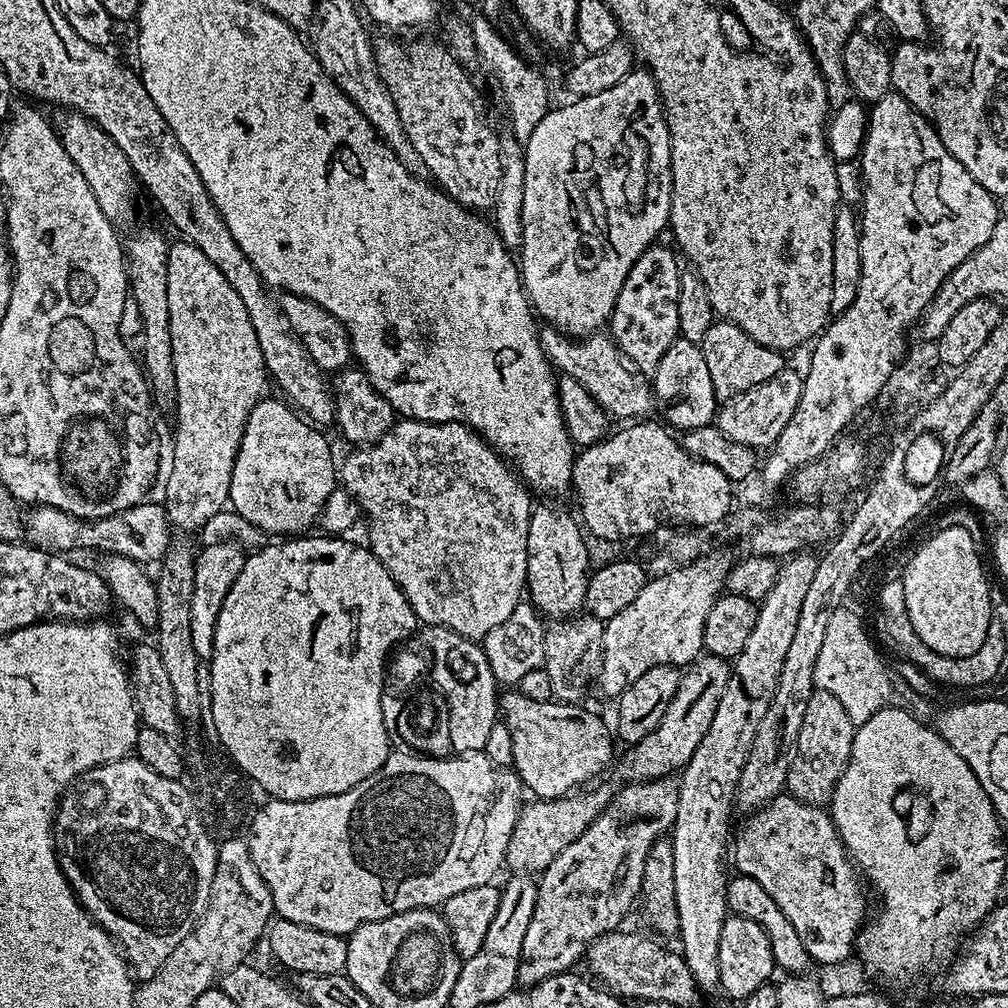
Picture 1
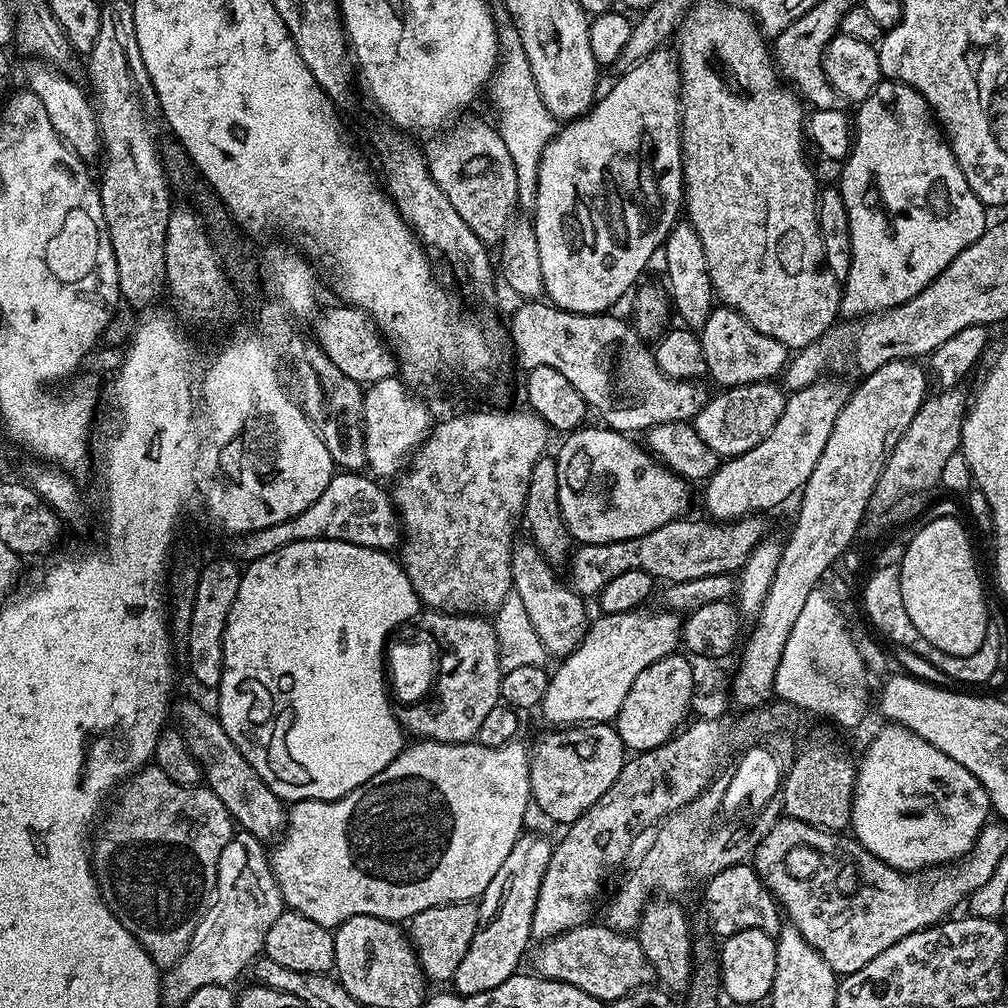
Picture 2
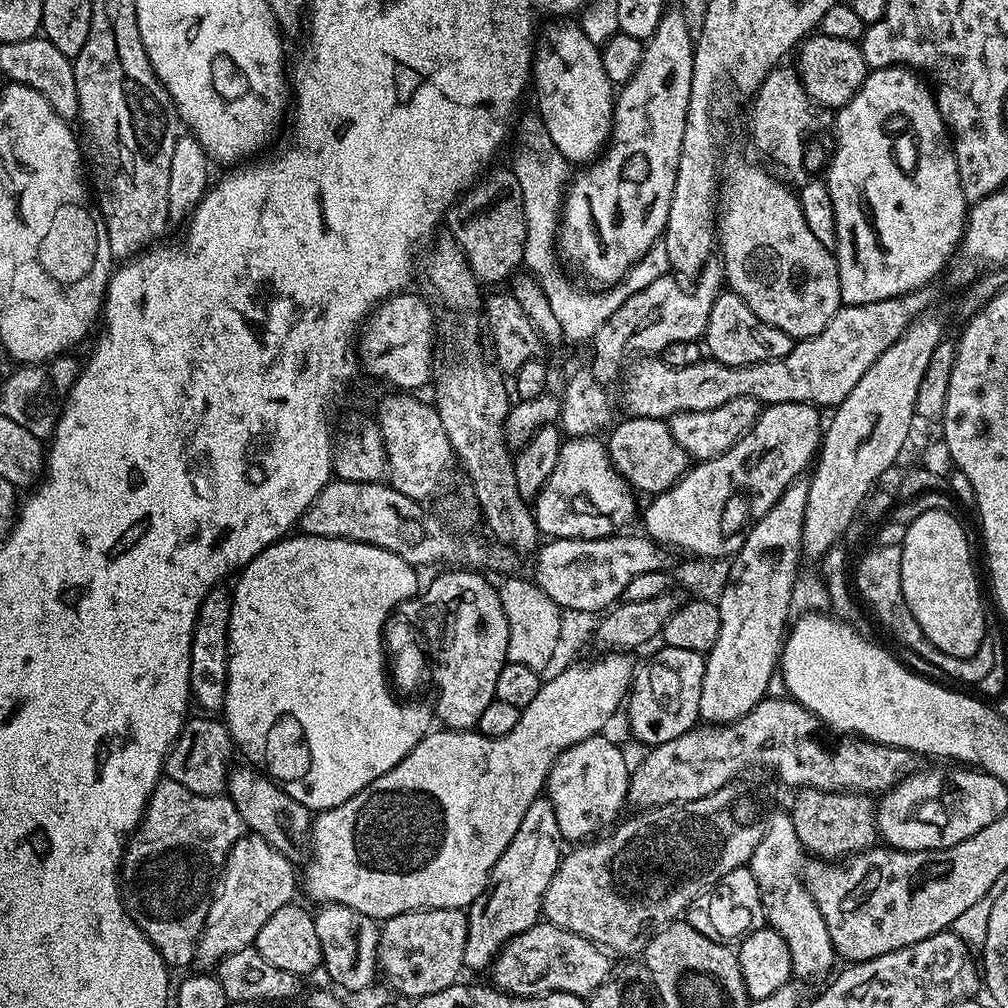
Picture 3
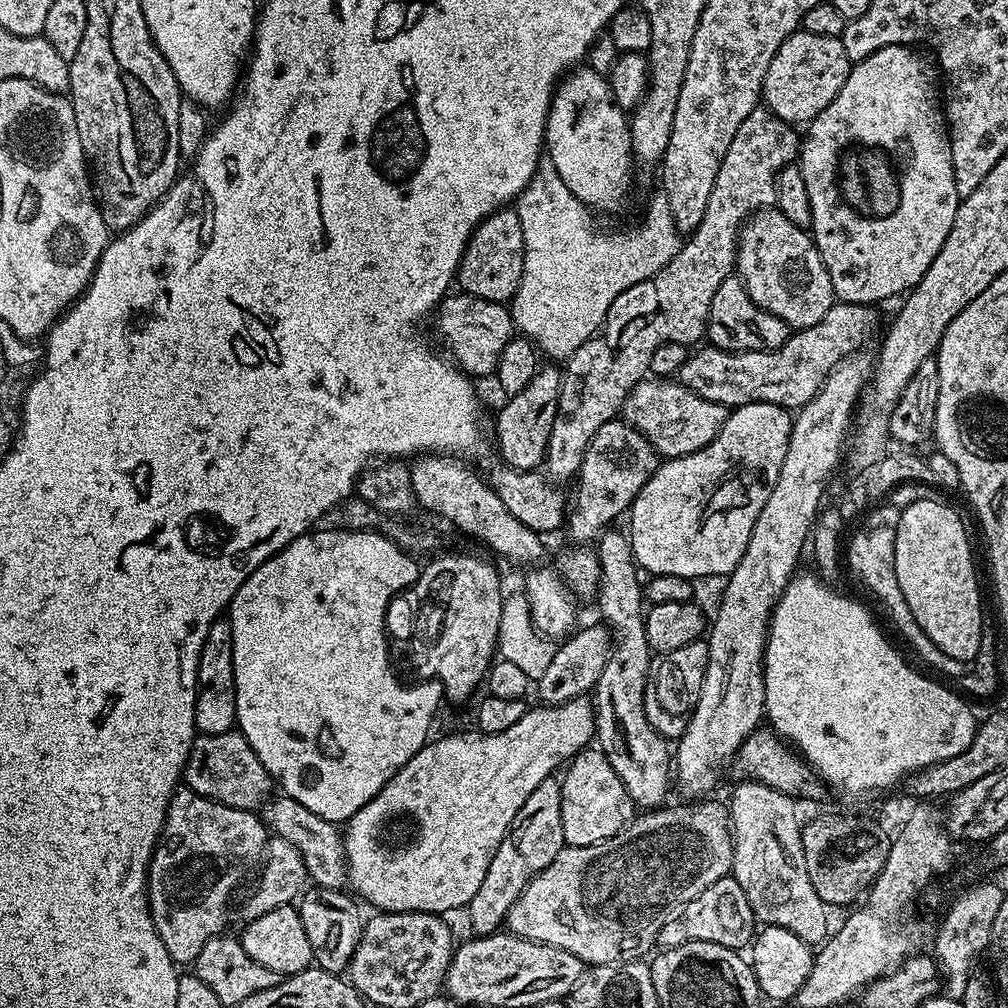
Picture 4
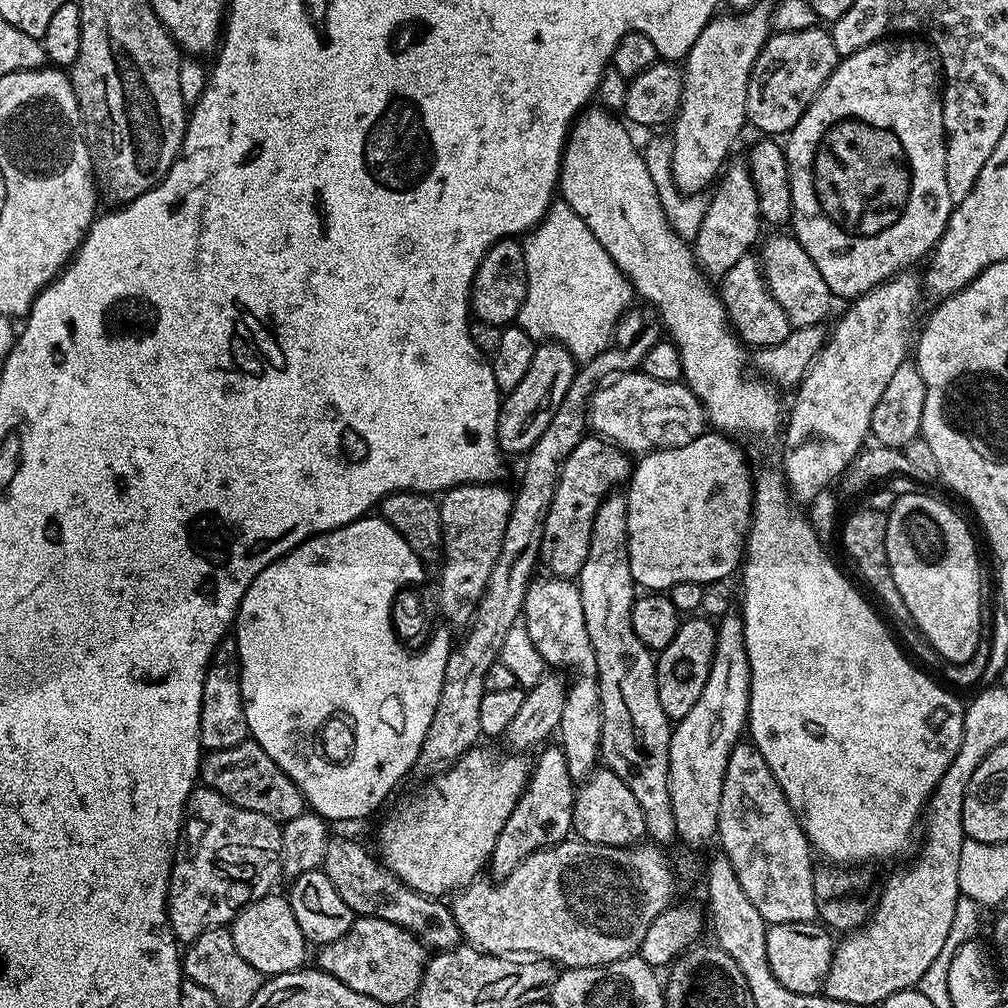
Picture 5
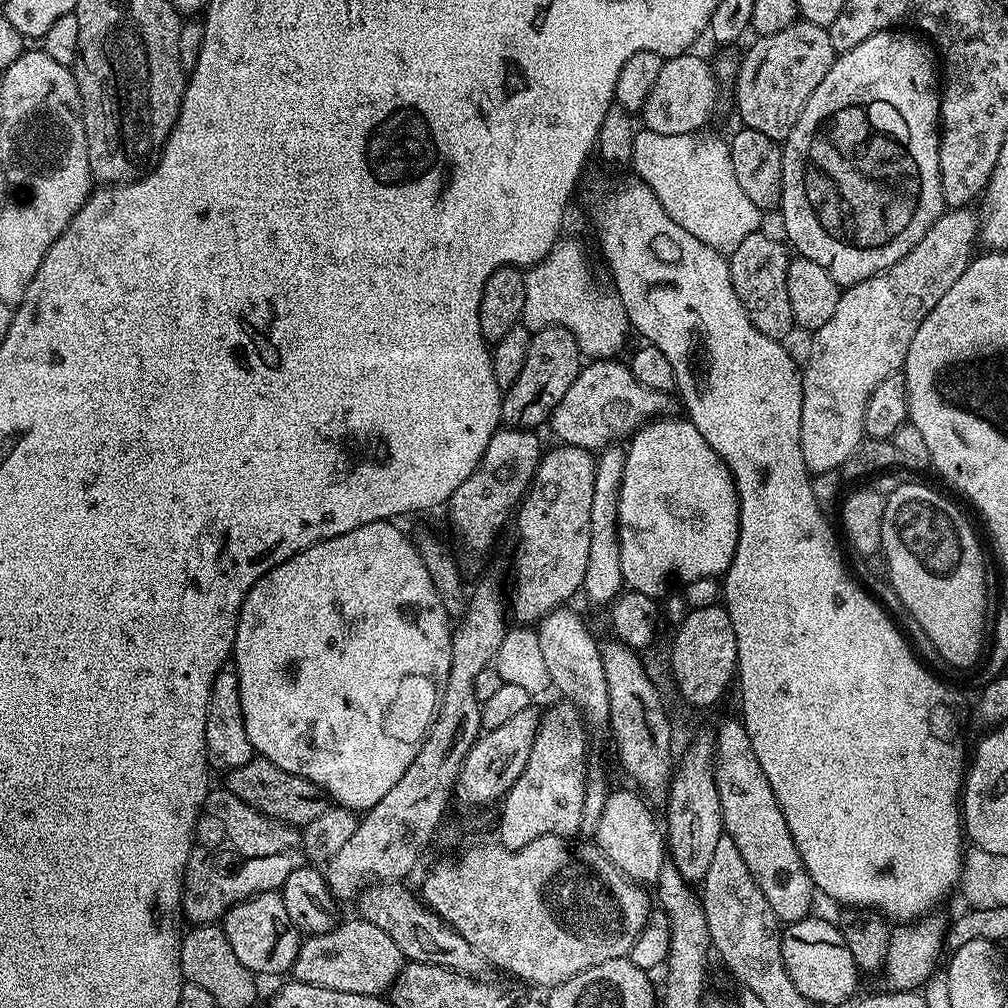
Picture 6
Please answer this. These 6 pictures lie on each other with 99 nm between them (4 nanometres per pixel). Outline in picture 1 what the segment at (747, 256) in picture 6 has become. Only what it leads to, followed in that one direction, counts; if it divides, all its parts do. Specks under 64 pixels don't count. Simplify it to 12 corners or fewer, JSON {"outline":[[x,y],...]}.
{"outline":[[713,322],[699,342],[717,401],[774,378],[786,360]]}

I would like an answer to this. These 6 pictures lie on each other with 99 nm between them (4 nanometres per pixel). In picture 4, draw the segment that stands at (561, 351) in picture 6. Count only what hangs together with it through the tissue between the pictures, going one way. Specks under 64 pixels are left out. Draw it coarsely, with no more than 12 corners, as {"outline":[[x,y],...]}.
{"outline":[[537,367],[496,416],[505,465],[544,463],[562,372]]}

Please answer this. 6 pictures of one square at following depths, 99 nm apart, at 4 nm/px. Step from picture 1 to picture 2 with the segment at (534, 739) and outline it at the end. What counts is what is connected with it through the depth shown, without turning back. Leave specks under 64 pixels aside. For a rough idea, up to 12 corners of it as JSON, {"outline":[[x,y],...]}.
{"outline":[[608,722],[530,748],[531,803],[567,826],[614,786],[626,749]]}

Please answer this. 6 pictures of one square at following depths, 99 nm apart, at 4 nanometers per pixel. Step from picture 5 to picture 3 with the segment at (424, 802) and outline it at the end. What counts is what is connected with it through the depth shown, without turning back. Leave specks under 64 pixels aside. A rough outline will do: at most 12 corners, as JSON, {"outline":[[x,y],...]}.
{"outline":[[627,651],[502,738],[436,730],[312,821],[302,888],[383,922],[482,895]]}

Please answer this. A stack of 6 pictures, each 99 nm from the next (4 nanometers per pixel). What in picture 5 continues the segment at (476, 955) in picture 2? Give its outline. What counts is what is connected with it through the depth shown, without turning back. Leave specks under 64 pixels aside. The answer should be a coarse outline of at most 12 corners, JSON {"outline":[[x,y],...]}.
{"outline":[[545,747],[492,851],[505,880],[569,839],[574,781]]}

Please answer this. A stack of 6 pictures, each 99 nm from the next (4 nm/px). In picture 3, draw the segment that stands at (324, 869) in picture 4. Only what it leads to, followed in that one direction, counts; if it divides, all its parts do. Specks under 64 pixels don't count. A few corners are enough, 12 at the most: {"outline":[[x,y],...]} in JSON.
{"outline":[[252,766],[226,795],[245,829],[307,861],[313,813]]}

